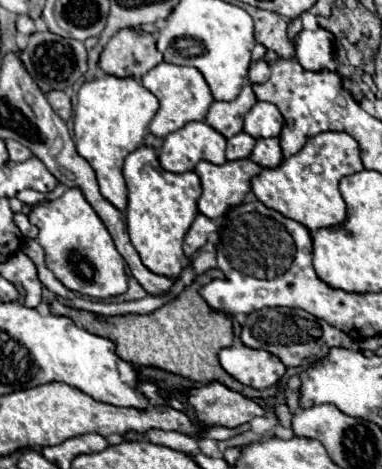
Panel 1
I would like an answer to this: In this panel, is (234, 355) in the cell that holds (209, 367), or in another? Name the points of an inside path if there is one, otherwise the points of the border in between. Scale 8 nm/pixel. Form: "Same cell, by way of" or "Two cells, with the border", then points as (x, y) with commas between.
Two cells, with the border (236, 343), (228, 348), (223, 348), (218, 353), (221, 366), (225, 369), (225, 372), (228, 372), (241, 384), (256, 388), (257, 390), (263, 390)

